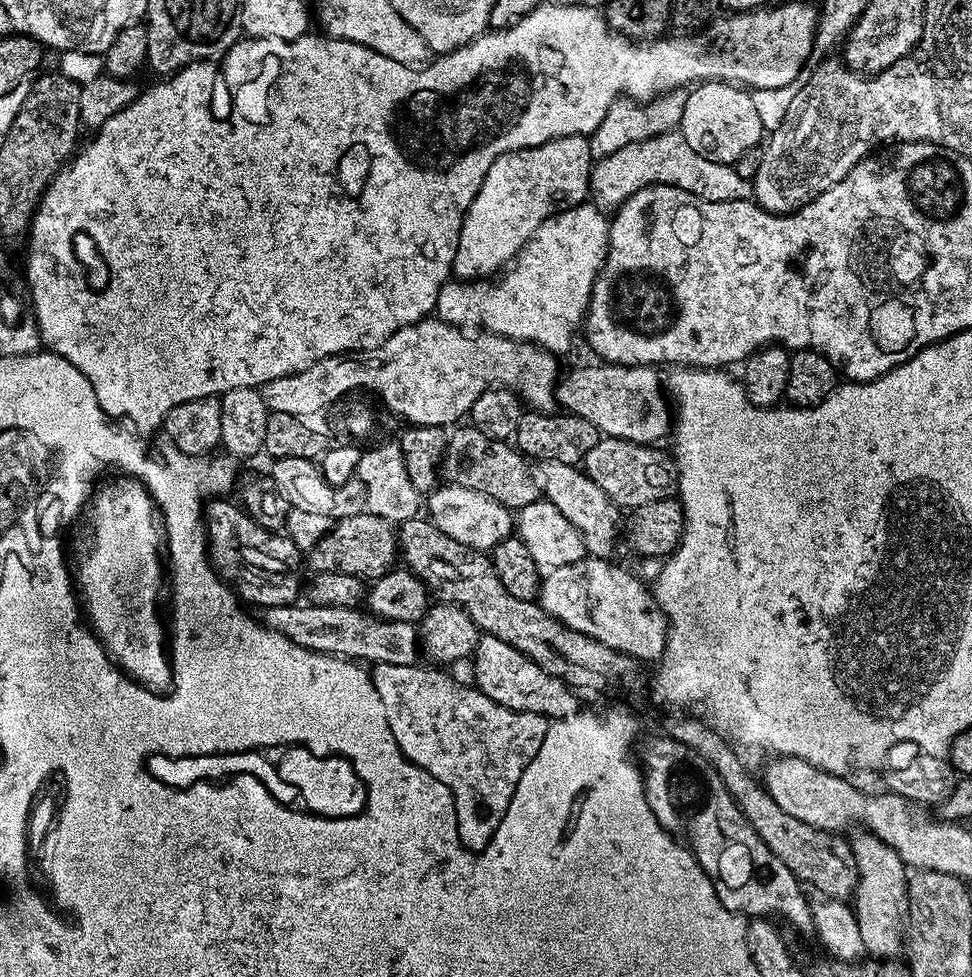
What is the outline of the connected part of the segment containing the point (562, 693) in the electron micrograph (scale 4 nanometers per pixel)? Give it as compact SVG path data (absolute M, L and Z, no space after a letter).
M487 634L481 635L474 653L475 660L475 687L485 692L494 702L510 710L533 712L549 718L573 716L578 711L577 693L569 685L554 674L542 670L542 666L535 664L526 654L498 638Z

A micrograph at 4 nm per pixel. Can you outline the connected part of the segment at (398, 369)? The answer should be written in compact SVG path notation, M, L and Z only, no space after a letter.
M439 318L418 320L390 334L382 346L322 358L298 374L274 378L260 385L258 391L269 413L282 411L310 418L308 416L342 399L347 392L365 388L401 421L435 428L463 421L487 388L509 388L529 409L537 412L552 412L557 407L557 357L553 353L526 340L512 340L494 332L476 330L471 336L464 331L468 330Z

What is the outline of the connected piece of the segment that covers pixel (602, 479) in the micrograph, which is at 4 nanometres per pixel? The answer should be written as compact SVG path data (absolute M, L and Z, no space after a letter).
M604 436L598 442L598 446L594 446L590 454L586 454L582 468L591 480L598 482L598 486L606 490L606 494L616 503L617 508L631 510L638 506L646 506L646 502L667 500L677 491L678 480L669 457L664 457L662 453L655 452L656 450L655 447L646 444L635 444L622 438Z

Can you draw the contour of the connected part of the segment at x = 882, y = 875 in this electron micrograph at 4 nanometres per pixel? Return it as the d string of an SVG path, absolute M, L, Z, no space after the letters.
M860 830L850 843L858 862L860 881L854 897L858 931L862 933L865 953L872 958L896 958L906 944L906 897L909 873L892 848L887 848L867 830Z

